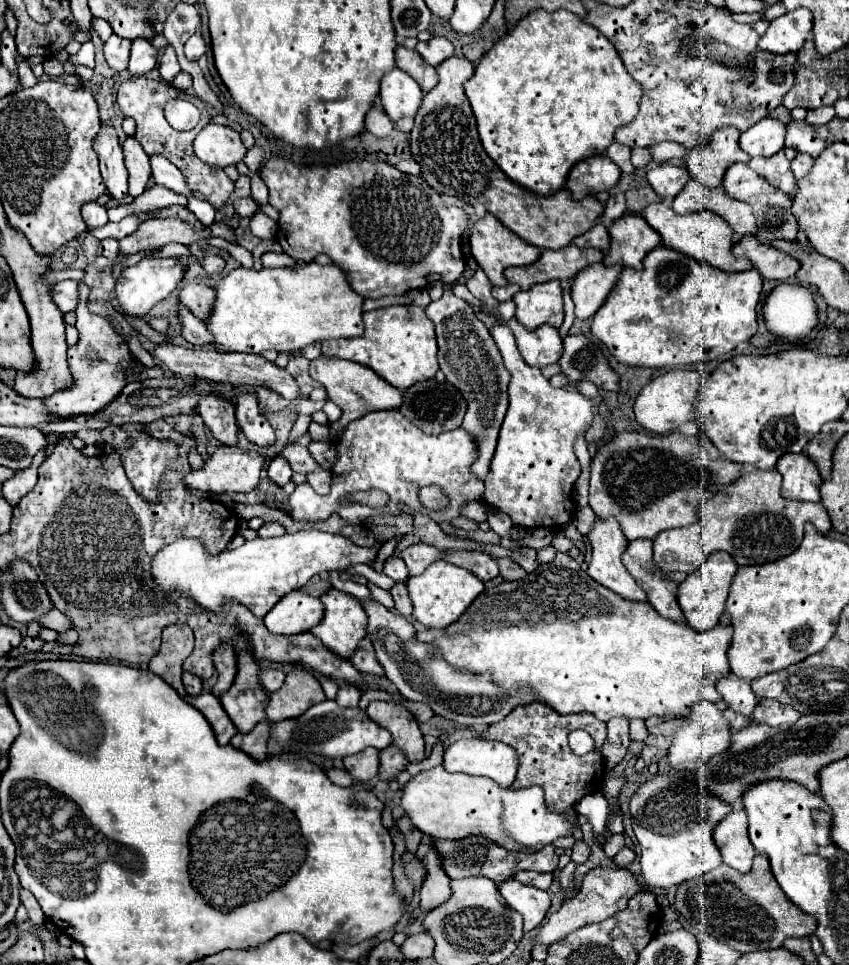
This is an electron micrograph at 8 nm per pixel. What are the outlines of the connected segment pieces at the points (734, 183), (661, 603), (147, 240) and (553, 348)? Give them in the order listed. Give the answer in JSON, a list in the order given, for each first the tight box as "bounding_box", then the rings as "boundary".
[{"bounding_box":[723,162,797,242],"boundary":[[[735,162],[727,168],[723,176],[723,188],[725,194],[733,200],[741,200],[753,208],[753,214],[757,218],[757,238],[761,242],[773,242],[773,240],[795,240],[797,236],[797,224],[795,216],[791,216],[791,200],[787,194],[779,192],[775,186],[771,186],[767,180],[757,176],[747,164]]]},{"bounding_box":[623,540,685,622],"boundary":[[[633,540],[629,542],[623,562],[627,570],[637,578],[637,582],[647,592],[649,604],[663,616],[673,622],[685,622],[683,612],[675,600],[677,584],[665,578],[665,572],[653,566],[653,542],[651,540]]]},{"bounding_box":[119,218,237,256],"boundary":[[[151,218],[139,224],[139,228],[125,236],[119,242],[119,254],[129,256],[129,254],[137,254],[141,250],[147,248],[159,248],[165,246],[169,242],[181,242],[181,244],[191,244],[191,242],[199,242],[199,238],[211,238],[211,236],[221,236],[225,240],[237,240],[235,232],[229,226],[219,226],[219,224],[211,224],[203,230],[195,230],[189,224],[181,222],[179,218]]]},{"bounding_box":[507,318,563,368],"boundary":[[[515,318],[509,320],[507,324],[511,324],[511,330],[515,332],[517,348],[527,364],[543,368],[559,360],[563,352],[563,340],[559,338],[559,332],[553,326],[543,324],[535,330],[527,330]]]}]

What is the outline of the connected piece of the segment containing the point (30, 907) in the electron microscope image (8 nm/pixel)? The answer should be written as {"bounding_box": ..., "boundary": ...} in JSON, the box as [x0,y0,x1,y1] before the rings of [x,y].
{"bounding_box":[20,889,46,923],"boundary":[[[20,889],[20,899],[21,904],[27,909],[29,919],[34,923],[33,919],[35,918],[38,920],[43,919],[45,922],[46,916],[41,910],[41,907],[39,906],[38,902],[36,901],[35,897],[25,889]]]}

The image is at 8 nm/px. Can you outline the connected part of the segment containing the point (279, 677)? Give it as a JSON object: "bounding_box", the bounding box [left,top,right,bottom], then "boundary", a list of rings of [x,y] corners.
{"bounding_box":[259,670,285,692],"boundary":[[[261,670],[259,672],[259,682],[267,692],[275,692],[285,680],[285,674],[281,670]]]}

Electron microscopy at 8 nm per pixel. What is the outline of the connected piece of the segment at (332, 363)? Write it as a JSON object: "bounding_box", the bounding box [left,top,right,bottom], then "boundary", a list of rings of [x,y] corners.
{"bounding_box":[309,356,403,438],"boundary":[[[321,356],[311,362],[309,370],[311,370],[311,376],[327,388],[329,400],[343,410],[343,416],[329,426],[331,438],[339,436],[339,432],[343,432],[343,428],[359,416],[365,416],[377,410],[399,410],[399,406],[403,404],[403,394],[397,388],[391,388],[391,384],[387,384],[383,378],[375,376],[375,372],[371,372],[369,368],[363,368],[361,364],[351,364],[347,360],[325,360],[325,356]]]}

